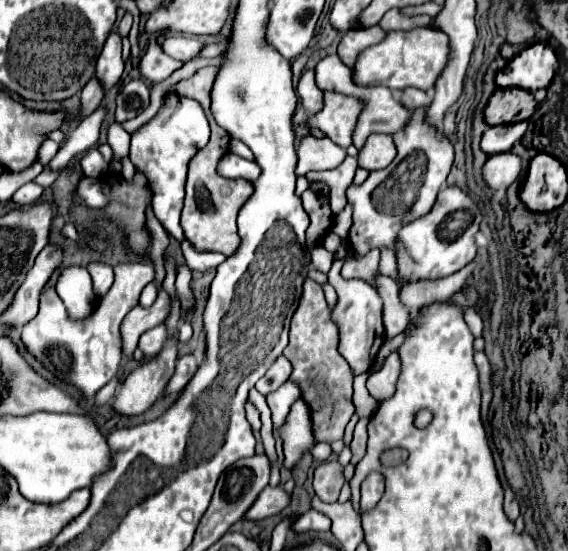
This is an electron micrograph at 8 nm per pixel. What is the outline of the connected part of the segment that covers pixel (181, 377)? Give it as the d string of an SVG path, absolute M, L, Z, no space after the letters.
M184 355L184 357L180 357L180 359L178 359L178 365L176 365L176 373L174 373L174 377L170 379L166 393L182 391L182 389L188 385L188 381L194 377L198 365L200 365L200 361L196 359L196 355Z

